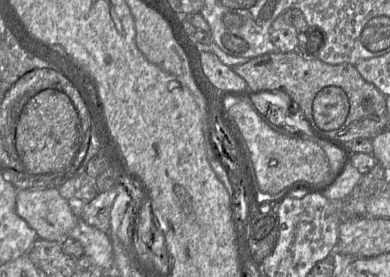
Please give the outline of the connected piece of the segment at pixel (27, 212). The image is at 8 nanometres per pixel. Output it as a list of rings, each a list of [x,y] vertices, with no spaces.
[[[58,188],[17,190],[16,212],[37,233],[38,238],[59,243],[69,237],[80,220]]]

